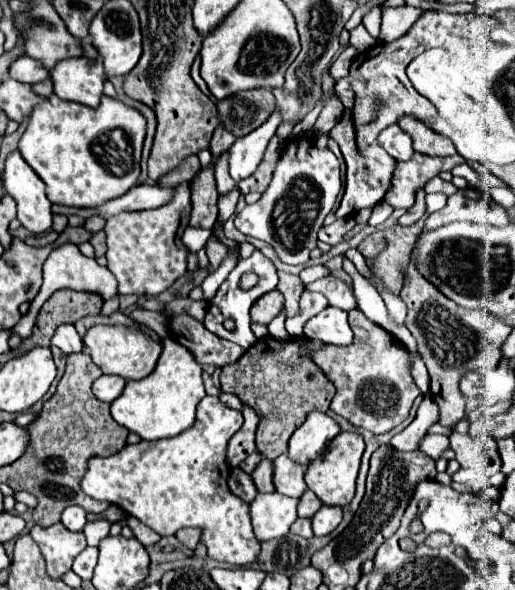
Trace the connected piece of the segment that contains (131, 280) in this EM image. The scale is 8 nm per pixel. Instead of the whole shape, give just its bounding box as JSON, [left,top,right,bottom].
[104,183,192,295]

